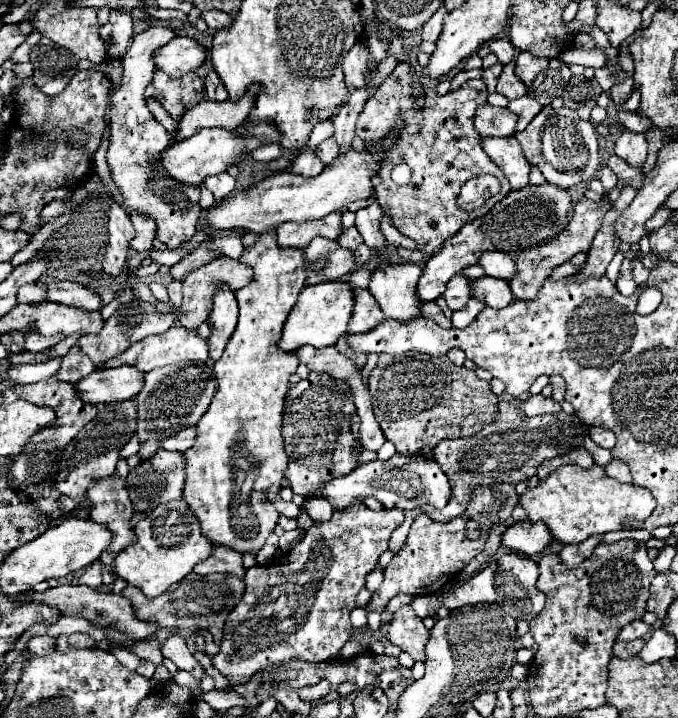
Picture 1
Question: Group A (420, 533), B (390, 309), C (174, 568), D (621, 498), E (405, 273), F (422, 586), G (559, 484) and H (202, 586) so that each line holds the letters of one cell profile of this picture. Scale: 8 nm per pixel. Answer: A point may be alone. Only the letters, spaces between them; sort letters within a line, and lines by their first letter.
A F
B E
C
D G
H

